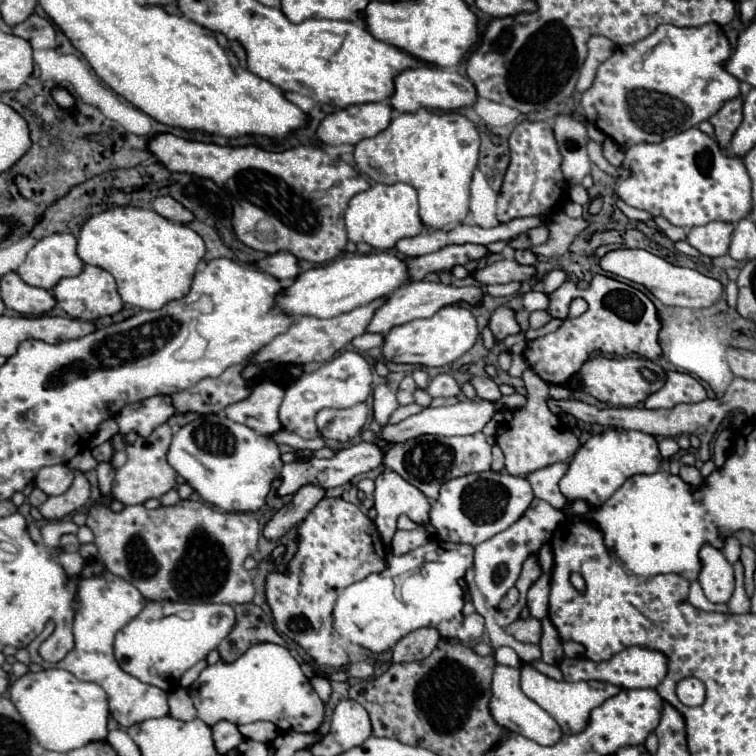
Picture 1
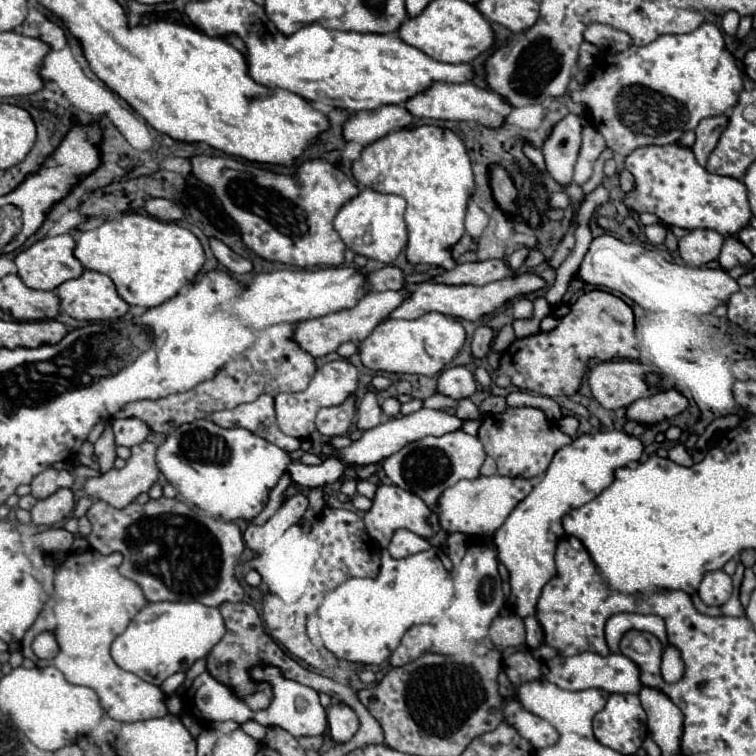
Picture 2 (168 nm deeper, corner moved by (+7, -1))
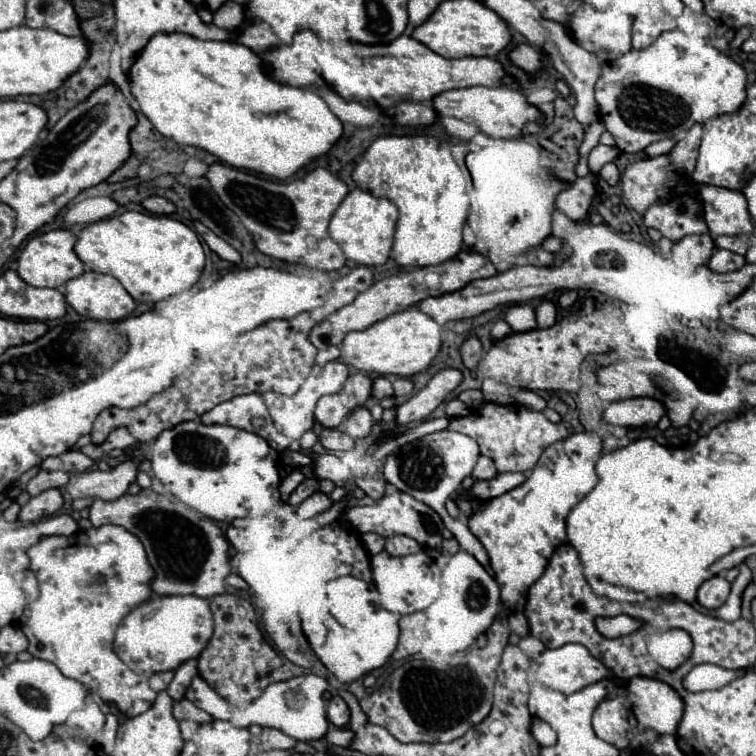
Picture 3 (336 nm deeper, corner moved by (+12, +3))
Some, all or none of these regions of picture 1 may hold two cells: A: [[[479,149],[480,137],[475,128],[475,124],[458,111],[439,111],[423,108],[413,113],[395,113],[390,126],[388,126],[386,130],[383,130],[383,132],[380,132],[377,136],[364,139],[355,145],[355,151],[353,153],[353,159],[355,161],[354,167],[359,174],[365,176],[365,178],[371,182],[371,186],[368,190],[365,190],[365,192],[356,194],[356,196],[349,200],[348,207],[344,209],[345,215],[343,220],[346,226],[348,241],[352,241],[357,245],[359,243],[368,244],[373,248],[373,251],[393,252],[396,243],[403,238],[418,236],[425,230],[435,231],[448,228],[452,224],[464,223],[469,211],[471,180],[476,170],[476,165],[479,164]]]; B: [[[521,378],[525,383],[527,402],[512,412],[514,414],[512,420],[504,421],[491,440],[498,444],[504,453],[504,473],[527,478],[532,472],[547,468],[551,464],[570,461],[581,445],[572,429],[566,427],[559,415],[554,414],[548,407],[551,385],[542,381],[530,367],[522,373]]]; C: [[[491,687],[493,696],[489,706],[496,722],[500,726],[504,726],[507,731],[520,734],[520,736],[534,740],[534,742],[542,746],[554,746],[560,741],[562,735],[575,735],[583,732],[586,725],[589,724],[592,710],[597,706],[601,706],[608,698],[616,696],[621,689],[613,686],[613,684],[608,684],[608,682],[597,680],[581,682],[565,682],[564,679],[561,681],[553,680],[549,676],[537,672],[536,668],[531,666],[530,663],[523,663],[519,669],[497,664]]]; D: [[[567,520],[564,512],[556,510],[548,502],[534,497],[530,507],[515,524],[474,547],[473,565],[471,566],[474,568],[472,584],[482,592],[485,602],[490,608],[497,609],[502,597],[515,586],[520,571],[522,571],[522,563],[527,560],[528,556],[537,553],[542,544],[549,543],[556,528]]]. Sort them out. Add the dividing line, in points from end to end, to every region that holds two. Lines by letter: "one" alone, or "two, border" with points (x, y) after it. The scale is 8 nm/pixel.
A: two, border (371, 182), (390, 184), (401, 181), (411, 185), (417, 197), (419, 219), (426, 229)
B: one
C: two, border (519, 669), (519, 686), (521, 689), (555, 721), (563, 734)
D: one

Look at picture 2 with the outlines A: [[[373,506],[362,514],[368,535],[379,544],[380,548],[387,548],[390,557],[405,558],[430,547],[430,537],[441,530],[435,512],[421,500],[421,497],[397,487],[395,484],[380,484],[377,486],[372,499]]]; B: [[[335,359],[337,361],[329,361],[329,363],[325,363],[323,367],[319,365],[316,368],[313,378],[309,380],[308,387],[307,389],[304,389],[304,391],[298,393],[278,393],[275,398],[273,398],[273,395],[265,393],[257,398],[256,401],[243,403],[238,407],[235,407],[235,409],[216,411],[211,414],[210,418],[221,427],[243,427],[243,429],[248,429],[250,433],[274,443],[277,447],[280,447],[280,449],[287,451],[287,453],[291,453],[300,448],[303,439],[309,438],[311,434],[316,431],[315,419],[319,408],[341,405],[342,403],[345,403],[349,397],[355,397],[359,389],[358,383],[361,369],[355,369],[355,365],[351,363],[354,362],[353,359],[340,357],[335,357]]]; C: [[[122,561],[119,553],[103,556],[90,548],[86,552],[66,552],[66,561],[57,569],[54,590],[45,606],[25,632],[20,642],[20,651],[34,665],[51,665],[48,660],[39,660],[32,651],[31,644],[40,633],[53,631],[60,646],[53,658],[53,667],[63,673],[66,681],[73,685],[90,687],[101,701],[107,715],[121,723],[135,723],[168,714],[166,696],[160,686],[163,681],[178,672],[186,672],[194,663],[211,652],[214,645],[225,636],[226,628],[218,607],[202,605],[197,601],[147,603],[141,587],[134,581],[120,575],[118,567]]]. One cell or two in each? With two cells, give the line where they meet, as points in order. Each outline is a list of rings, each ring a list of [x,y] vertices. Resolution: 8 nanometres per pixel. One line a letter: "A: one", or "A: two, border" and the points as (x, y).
A: two, border (427, 539), (406, 528), (399, 528), (391, 536), (387, 547)
B: two, border (274, 398), (273, 407), (277, 427), (282, 432), (301, 440)
C: two, border (147, 603), (112, 641), (109, 646), (109, 653), (111, 658), (125, 670), (159, 686)

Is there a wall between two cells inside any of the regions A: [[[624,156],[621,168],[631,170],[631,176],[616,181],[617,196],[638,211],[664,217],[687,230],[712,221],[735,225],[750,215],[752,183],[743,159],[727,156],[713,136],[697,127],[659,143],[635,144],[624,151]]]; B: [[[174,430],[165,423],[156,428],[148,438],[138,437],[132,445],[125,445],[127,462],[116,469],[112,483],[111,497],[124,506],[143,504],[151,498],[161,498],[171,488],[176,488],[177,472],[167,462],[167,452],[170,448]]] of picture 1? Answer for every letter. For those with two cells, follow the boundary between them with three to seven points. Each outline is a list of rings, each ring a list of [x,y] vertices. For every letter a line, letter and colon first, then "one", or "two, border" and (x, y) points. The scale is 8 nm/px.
A: one
B: one

